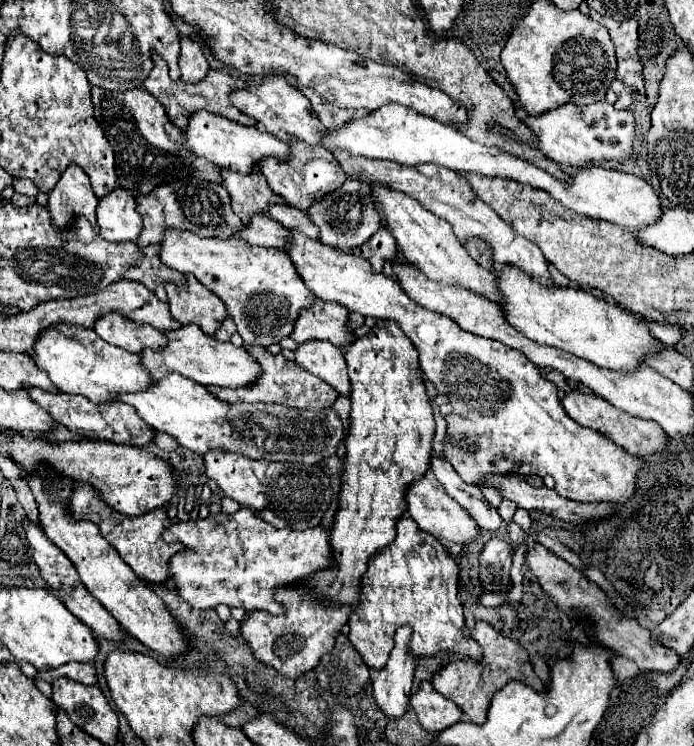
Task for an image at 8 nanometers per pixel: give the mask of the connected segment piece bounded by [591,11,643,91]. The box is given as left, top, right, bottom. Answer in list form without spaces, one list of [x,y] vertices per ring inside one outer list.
[[[591,11],[591,17],[595,21],[601,21],[615,45],[615,55],[617,55],[617,71],[615,79],[623,81],[627,87],[635,91],[643,91],[643,63],[637,55],[639,47],[639,35],[637,35],[637,21],[623,21],[615,23],[611,19],[601,17],[599,13]]]

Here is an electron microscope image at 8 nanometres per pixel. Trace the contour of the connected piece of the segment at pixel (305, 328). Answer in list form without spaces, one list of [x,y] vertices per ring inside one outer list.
[[[317,299],[313,307],[303,309],[295,331],[291,333],[291,339],[295,339],[297,343],[319,339],[331,341],[337,347],[347,347],[353,341],[351,331],[347,329],[347,321],[349,311],[345,307]]]

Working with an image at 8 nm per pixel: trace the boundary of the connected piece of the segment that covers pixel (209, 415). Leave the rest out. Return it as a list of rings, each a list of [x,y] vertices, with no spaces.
[[[165,375],[163,381],[157,381],[155,387],[143,391],[143,393],[131,393],[131,395],[119,395],[121,401],[133,405],[139,413],[139,417],[149,423],[155,431],[167,433],[179,441],[181,447],[205,455],[207,451],[229,451],[229,453],[239,453],[249,459],[267,459],[267,461],[299,461],[307,465],[317,465],[325,461],[327,457],[333,457],[339,443],[345,437],[343,431],[343,421],[333,409],[293,409],[285,405],[271,405],[271,403],[227,403],[215,397],[213,393],[207,391],[205,385],[193,383],[191,379],[183,375]]]

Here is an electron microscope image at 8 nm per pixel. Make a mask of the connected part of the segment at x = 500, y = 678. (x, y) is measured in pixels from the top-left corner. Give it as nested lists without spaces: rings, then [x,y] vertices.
[[[477,621],[477,625],[471,629],[471,637],[481,645],[483,661],[481,663],[471,661],[471,659],[469,661],[453,661],[447,667],[443,667],[439,673],[433,675],[435,691],[439,691],[447,699],[453,699],[463,709],[463,713],[467,715],[469,721],[481,725],[487,719],[487,709],[489,709],[491,697],[507,681],[521,681],[521,683],[533,687],[535,691],[543,691],[545,689],[545,685],[535,675],[535,671],[533,671],[533,667],[529,663],[527,651],[519,643],[503,637],[499,631],[495,631],[485,621]]]

